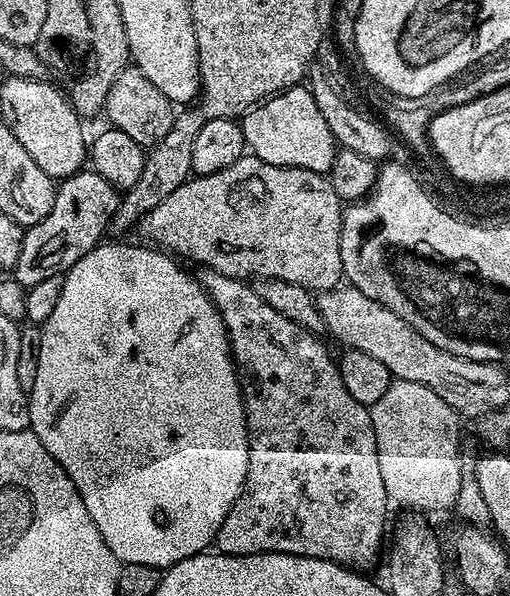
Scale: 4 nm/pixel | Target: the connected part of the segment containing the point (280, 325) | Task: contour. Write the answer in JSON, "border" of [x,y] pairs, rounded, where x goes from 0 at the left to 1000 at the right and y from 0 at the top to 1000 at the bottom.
{"border":[[[392,448],[386,456],[390,478],[406,488],[406,498],[418,507],[437,534],[437,545],[445,555],[445,574],[453,587],[453,601],[461,606],[461,621],[469,633],[469,658],[476,663],[476,698],[484,703],[484,753],[488,755],[488,775],[484,777],[484,800],[476,810],[476,822],[457,842],[441,876],[433,876],[429,893],[422,898],[418,913],[427,924],[441,933],[486,933],[488,930],[512,930],[514,926],[565,926],[576,933],[612,933],[631,940],[649,940],[657,946],[669,946],[675,953],[690,956],[720,956],[745,945],[743,911],[751,906],[751,884],[759,879],[759,849],[763,837],[757,829],[755,812],[749,809],[745,784],[739,768],[739,742],[733,735],[733,716],[727,713],[727,693],[722,680],[700,674],[700,668],[684,668],[684,654],[676,654],[676,644],[669,641],[665,612],[641,592],[641,584],[622,570],[620,559],[602,555],[588,545],[559,534],[535,520],[525,508],[498,492],[490,475],[459,470],[416,450]]]}

